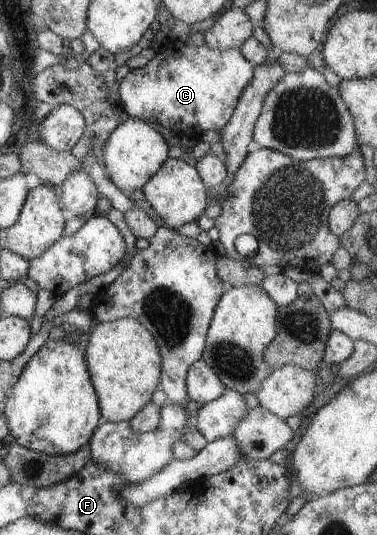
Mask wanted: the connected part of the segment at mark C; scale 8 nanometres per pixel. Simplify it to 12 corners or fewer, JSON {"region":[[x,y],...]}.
{"region":[[157,46],[120,80],[129,117],[198,142],[253,71],[238,48]]}

